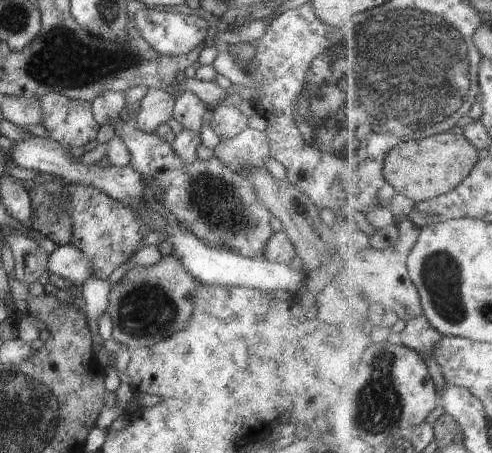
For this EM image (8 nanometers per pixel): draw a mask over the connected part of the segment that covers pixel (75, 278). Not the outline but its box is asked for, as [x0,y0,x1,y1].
[46,244,92,285]

